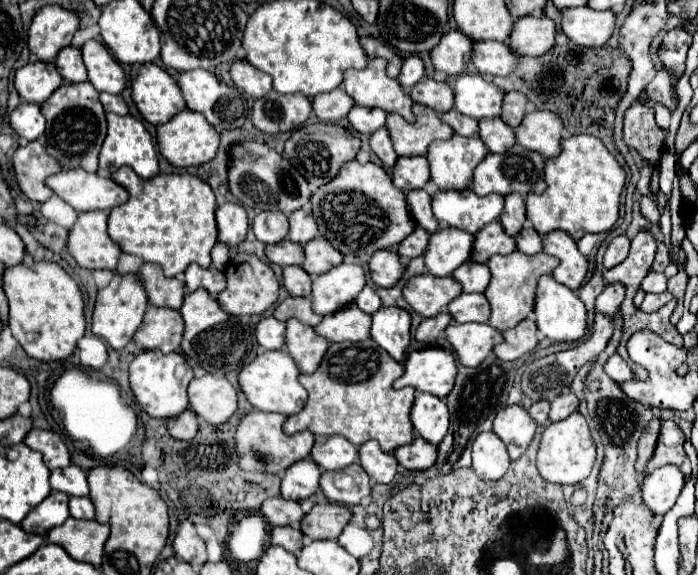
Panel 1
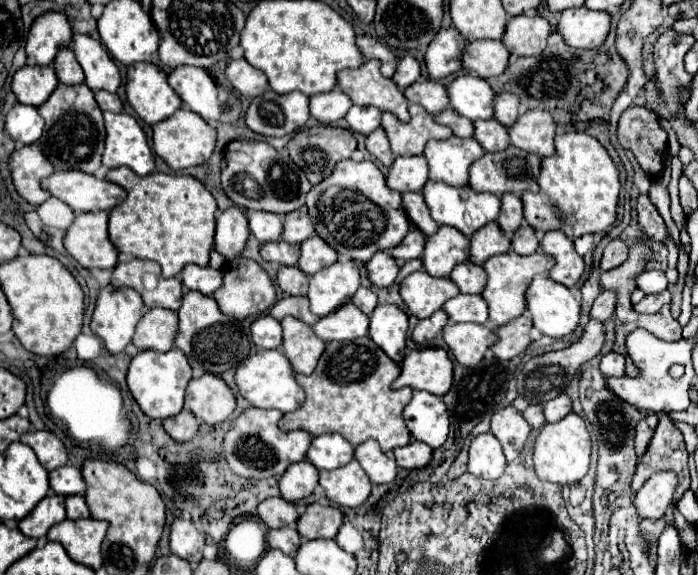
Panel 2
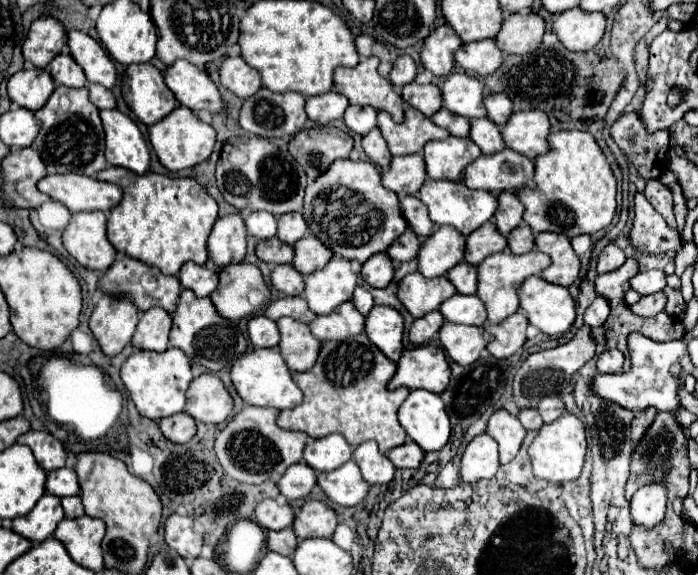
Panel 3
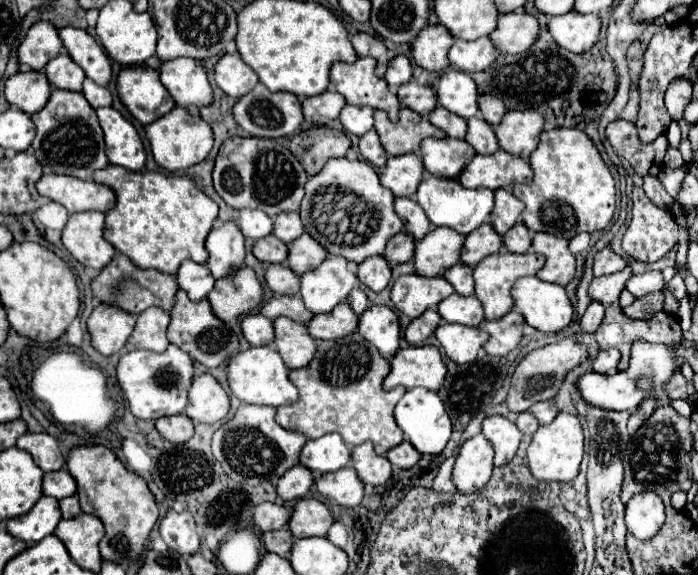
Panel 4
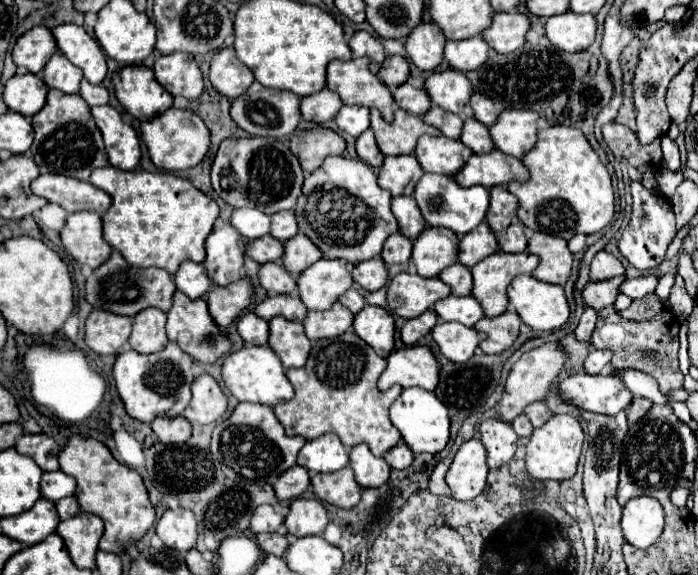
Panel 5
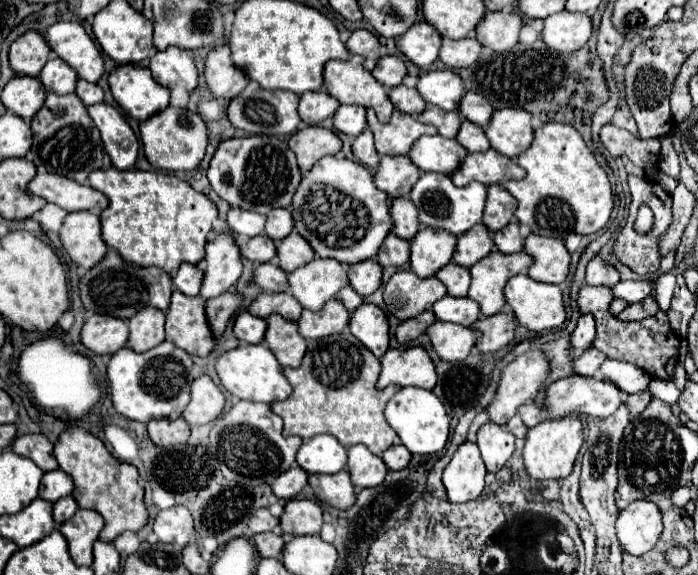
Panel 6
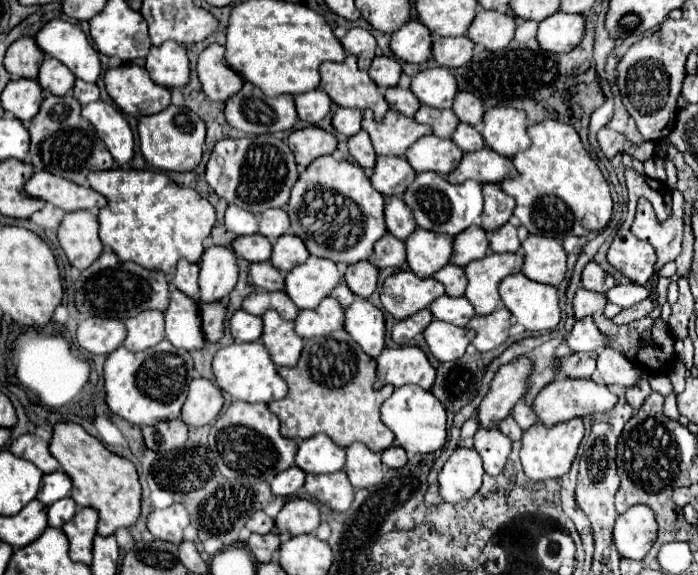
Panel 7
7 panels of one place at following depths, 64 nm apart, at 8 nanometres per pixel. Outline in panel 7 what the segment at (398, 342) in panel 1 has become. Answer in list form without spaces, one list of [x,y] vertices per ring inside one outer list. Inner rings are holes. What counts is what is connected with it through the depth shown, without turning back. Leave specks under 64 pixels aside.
[[[356,298],[356,302],[346,310],[344,330],[372,358],[378,358],[386,346],[386,342],[384,342],[384,338],[386,338],[384,314],[364,298]]]

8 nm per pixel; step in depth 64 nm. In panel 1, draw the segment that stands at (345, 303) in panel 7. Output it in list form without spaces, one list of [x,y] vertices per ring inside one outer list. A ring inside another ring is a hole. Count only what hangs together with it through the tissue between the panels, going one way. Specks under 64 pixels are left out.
[[[366,286],[360,292],[360,296],[356,298],[356,306],[360,306],[360,310],[364,310],[368,314],[376,314],[380,310],[380,306],[382,306],[382,300],[370,286]]]

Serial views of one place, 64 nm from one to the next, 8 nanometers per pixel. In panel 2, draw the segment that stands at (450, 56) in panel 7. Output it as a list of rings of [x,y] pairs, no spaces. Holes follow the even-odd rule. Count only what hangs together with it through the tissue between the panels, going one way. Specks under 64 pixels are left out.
[[[476,40],[470,42],[462,54],[462,66],[476,72],[480,78],[500,76],[508,68],[510,52],[500,40]]]

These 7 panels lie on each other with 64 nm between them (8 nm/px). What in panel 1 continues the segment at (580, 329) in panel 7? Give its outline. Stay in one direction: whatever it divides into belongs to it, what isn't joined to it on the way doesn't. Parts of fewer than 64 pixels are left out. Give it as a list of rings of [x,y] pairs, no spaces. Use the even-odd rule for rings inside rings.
[[[608,284],[596,298],[596,312],[612,314],[620,308],[624,300],[624,284]]]

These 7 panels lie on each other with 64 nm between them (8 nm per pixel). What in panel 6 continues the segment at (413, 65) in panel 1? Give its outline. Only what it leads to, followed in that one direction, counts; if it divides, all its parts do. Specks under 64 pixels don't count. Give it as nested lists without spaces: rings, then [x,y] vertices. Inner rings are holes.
[[[384,56],[378,60],[376,68],[372,70],[372,76],[386,88],[400,86],[406,76],[406,64],[400,56]]]

